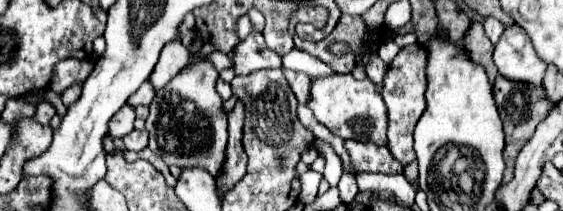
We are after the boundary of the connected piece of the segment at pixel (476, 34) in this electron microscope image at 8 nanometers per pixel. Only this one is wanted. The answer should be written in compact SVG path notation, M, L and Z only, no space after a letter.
M472 22L472 26L468 28L468 34L464 34L464 48L468 50L468 56L482 64L490 82L494 82L494 78L498 76L498 70L496 70L496 64L492 62L492 42L488 40L486 32L484 32L484 26L480 22Z

